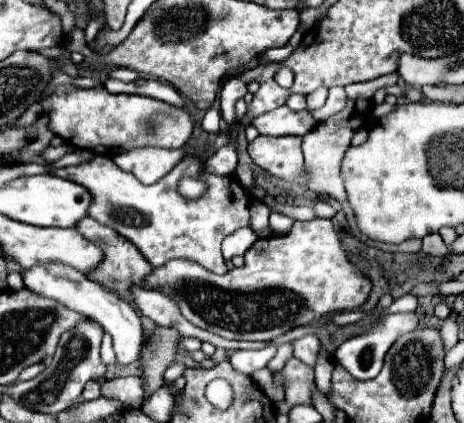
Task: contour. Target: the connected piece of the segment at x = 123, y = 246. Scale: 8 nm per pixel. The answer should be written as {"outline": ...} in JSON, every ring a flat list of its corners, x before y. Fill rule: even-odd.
{"outline":[[82,218,74,228,80,230,80,234,84,238,88,238,90,242,94,242,102,250,102,254,104,254,104,260,94,270,90,270,86,276,92,282,98,282,104,288,118,292,120,298,130,300,130,286,132,284,142,284,144,274,148,274,148,270,152,270,152,266,142,258,142,254,136,250,136,246,132,246,132,242,128,242,126,238,122,238,120,234,116,234,112,228,108,228,104,224,98,224,92,218]]}

